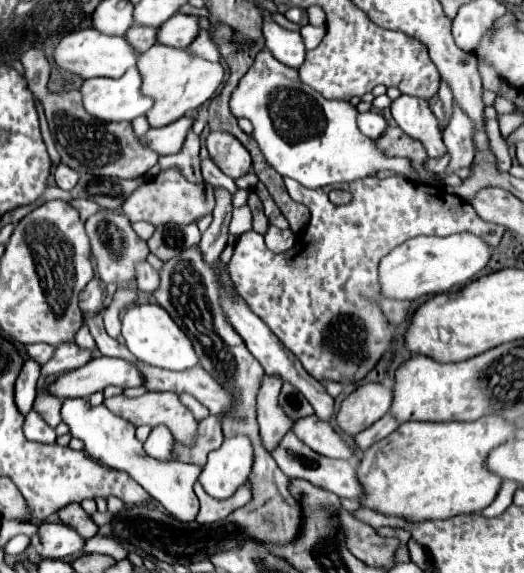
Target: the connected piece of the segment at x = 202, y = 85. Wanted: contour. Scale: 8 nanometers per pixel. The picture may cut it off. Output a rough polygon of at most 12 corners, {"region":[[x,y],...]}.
{"region":[[160,44],[140,54],[152,128],[214,96],[220,62]]}

